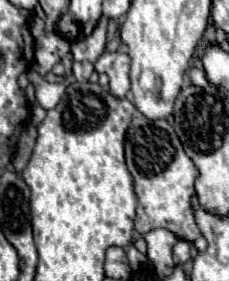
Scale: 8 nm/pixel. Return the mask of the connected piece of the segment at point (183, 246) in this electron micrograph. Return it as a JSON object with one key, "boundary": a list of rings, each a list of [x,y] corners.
{"boundary":[[[179,240],[173,248],[173,258],[175,258],[175,264],[185,264],[187,260],[191,260],[191,244],[185,240]]]}

